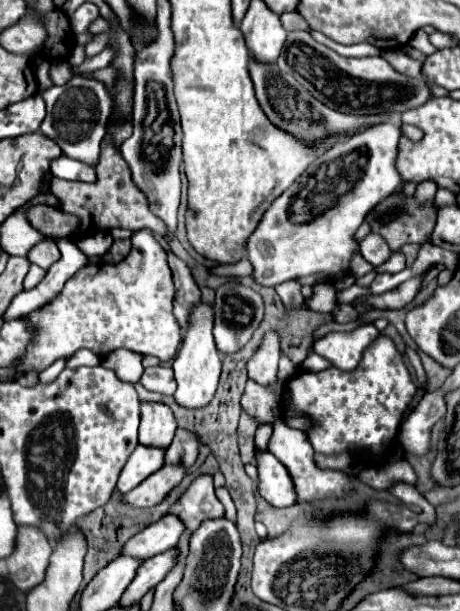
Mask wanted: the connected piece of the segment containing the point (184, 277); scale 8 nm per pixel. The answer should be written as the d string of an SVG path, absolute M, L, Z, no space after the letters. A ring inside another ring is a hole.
M166 249L166 257L168 257L168 265L172 269L174 287L176 287L174 315L180 323L180 327L186 329L192 309L200 303L200 287L196 285L190 267L178 255L174 255L170 249Z

